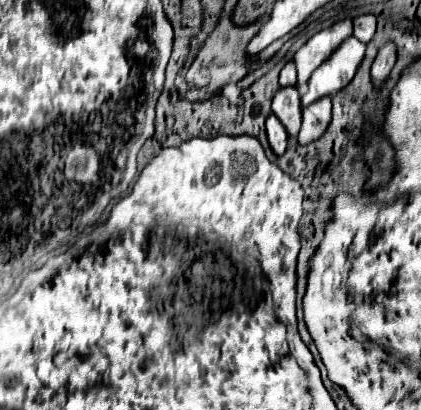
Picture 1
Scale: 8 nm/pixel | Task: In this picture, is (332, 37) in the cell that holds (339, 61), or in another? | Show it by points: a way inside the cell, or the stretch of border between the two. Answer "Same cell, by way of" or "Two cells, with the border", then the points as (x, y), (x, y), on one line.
Two cells, with the border (320, 66), (348, 36), (352, 35)

